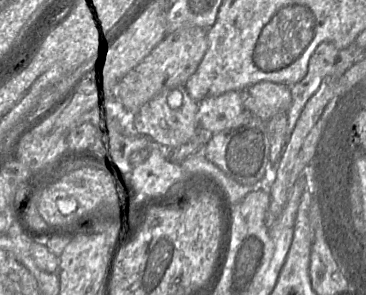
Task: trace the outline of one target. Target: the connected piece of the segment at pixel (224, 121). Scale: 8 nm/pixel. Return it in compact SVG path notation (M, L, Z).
M229 91L198 102L198 123L211 133L238 127L251 116L252 113L245 107L239 91Z

